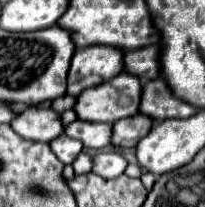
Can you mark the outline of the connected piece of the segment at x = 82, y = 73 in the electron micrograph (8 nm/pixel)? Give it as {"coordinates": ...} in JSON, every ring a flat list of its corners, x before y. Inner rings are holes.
{"coordinates":[[89,45,77,49,71,59,67,93,77,97,83,89,101,85,123,71,123,49,111,45]]}

